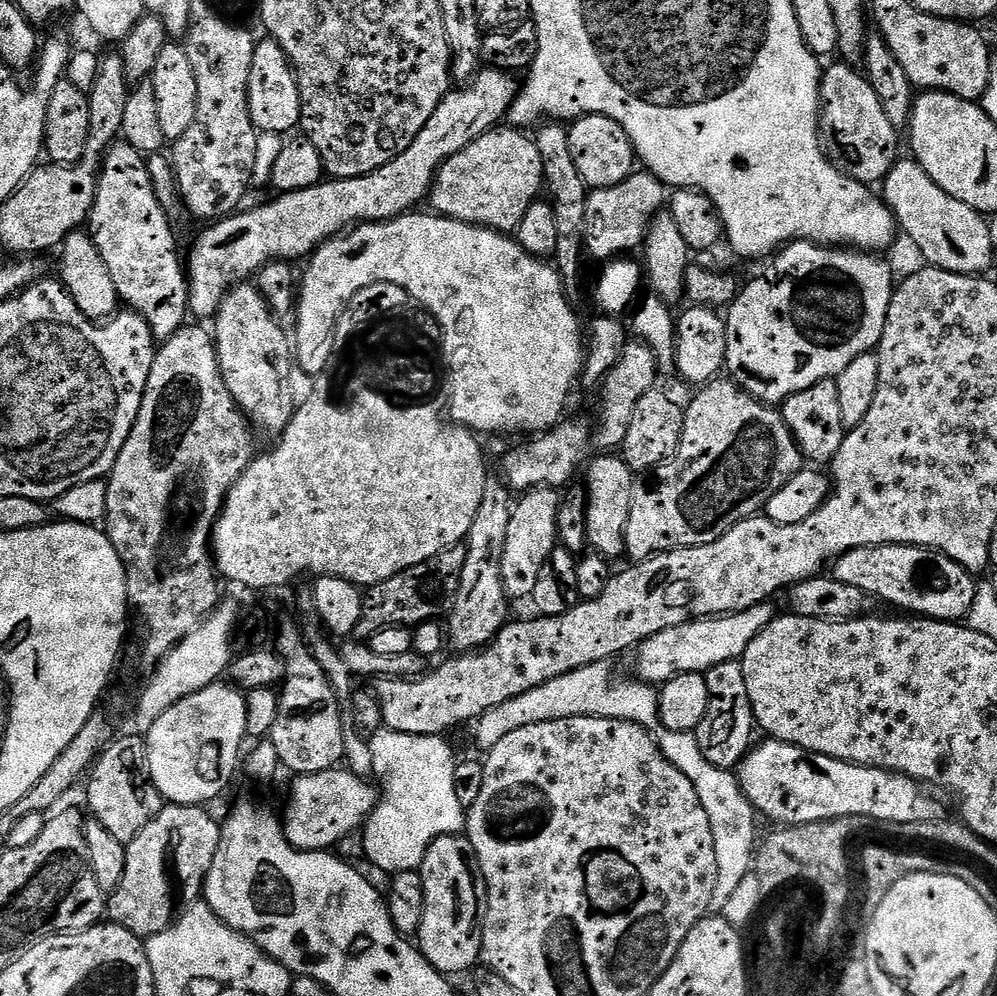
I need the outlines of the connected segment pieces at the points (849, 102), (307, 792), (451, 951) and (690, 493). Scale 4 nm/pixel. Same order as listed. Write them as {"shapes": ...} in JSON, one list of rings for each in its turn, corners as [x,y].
{"shapes":[[[[832,62],[832,64],[823,69],[820,78],[820,146],[824,150],[825,156],[828,161],[833,164],[839,172],[844,176],[849,176],[852,180],[857,180],[860,184],[867,184],[869,186],[879,185],[883,180],[886,179],[890,170],[896,164],[898,159],[898,153],[896,151],[900,148],[900,140],[902,144],[902,136],[897,128],[890,126],[890,118],[886,118],[886,114],[882,111],[882,102],[878,102],[878,94],[874,94],[874,86],[870,86],[867,76],[864,75],[863,71],[851,68],[849,65],[843,62]]],[[[337,766],[330,770],[322,770],[318,774],[297,775],[288,792],[288,809],[282,815],[284,837],[288,844],[300,852],[322,852],[337,847],[340,840],[363,829],[365,820],[375,809],[378,801],[378,788],[367,779],[355,776],[347,767]]],[[[467,835],[442,836],[426,850],[418,869],[424,887],[424,909],[418,933],[421,954],[445,974],[468,972],[481,963],[480,925],[486,907],[484,876]]],[[[713,382],[707,386],[701,387],[700,392],[684,408],[684,425],[682,426],[682,438],[680,439],[680,448],[672,455],[672,459],[667,460],[665,464],[659,464],[651,472],[639,473],[632,482],[632,497],[630,498],[630,518],[624,527],[624,550],[627,559],[632,562],[648,560],[652,556],[659,556],[661,552],[673,552],[679,548],[693,548],[694,546],[706,546],[713,544],[722,534],[726,534],[738,522],[749,520],[750,517],[757,515],[767,505],[768,499],[790,478],[794,478],[802,470],[802,457],[800,447],[797,446],[792,432],[786,426],[783,415],[775,407],[763,404],[761,400],[755,400],[750,394],[746,394],[737,384],[731,382]]]]}

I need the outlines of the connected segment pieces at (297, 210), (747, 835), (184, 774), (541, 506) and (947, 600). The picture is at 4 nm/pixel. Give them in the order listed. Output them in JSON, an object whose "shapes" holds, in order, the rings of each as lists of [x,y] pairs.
{"shapes":[[[[481,67],[480,71],[472,77],[471,80],[467,81],[463,85],[464,88],[461,92],[456,92],[456,90],[449,91],[448,95],[442,98],[442,102],[438,106],[438,110],[434,110],[434,114],[430,114],[430,122],[426,122],[426,126],[422,126],[422,134],[418,134],[418,138],[414,138],[414,142],[410,146],[410,150],[406,150],[402,154],[398,154],[398,158],[394,158],[394,162],[390,162],[386,166],[382,166],[378,170],[374,170],[370,174],[365,176],[359,176],[358,178],[346,178],[345,180],[334,180],[331,178],[325,179],[319,184],[310,186],[306,190],[298,190],[297,192],[286,192],[277,195],[275,198],[277,200],[272,200],[269,204],[264,204],[261,208],[252,208],[249,212],[244,212],[245,210],[237,211],[231,216],[226,216],[222,220],[215,221],[196,241],[192,244],[192,249],[189,250],[188,256],[186,252],[186,279],[188,282],[188,310],[189,313],[194,317],[197,316],[197,321],[208,322],[215,317],[216,312],[220,308],[220,304],[224,300],[224,296],[229,292],[231,288],[235,288],[236,285],[245,283],[249,278],[255,277],[261,268],[266,267],[272,261],[287,261],[295,262],[294,260],[303,261],[305,258],[311,257],[312,253],[320,247],[321,244],[325,244],[327,240],[333,239],[345,230],[351,229],[353,226],[358,224],[379,224],[382,220],[395,220],[397,216],[403,216],[405,214],[411,213],[412,208],[420,199],[427,197],[432,190],[432,184],[436,181],[436,174],[439,172],[441,166],[443,166],[446,161],[450,158],[454,158],[454,154],[462,154],[462,150],[466,150],[466,146],[470,146],[470,142],[474,142],[478,138],[482,138],[482,134],[491,132],[493,128],[497,127],[501,123],[500,120],[509,115],[512,110],[512,104],[516,100],[516,96],[520,93],[521,85],[516,84],[517,77],[510,72],[503,72],[502,70],[494,70],[493,68]]],[[[607,663],[591,664],[585,668],[574,670],[570,674],[562,674],[534,690],[524,692],[514,701],[514,708],[516,708],[515,727],[534,726],[538,722],[550,722],[551,720],[574,718],[575,716],[601,716],[602,718],[634,722],[638,726],[645,728],[658,742],[664,757],[670,762],[674,762],[674,766],[678,766],[678,770],[682,770],[682,774],[686,774],[686,778],[690,778],[690,782],[694,785],[694,790],[698,790],[702,810],[706,810],[707,816],[710,817],[710,830],[714,830],[714,854],[718,857],[718,882],[714,882],[714,898],[710,902],[708,911],[712,914],[723,913],[726,902],[729,901],[733,891],[741,883],[742,878],[745,878],[748,873],[753,871],[754,853],[758,847],[758,835],[756,836],[758,813],[746,798],[739,779],[729,769],[719,768],[710,762],[706,762],[706,754],[702,754],[693,733],[671,732],[666,726],[662,726],[660,721],[660,698],[657,689],[653,685],[645,684],[636,678],[633,678],[633,680],[620,680],[617,684],[612,684],[612,672],[608,667]]],[[[224,682],[206,686],[170,706],[149,730],[146,743],[150,778],[169,805],[207,805],[207,800],[223,794],[236,768],[238,772],[241,767],[240,747],[247,736],[245,693]]],[[[531,488],[512,505],[510,526],[506,526],[506,550],[502,550],[502,582],[513,601],[531,597],[538,573],[558,546],[558,510],[561,493],[554,488]]],[[[883,544],[850,550],[835,560],[830,572],[838,582],[858,586],[858,590],[877,601],[893,604],[896,607],[893,609],[901,613],[949,622],[960,622],[967,617],[977,586],[973,573],[967,572],[946,553],[913,544]]]]}

